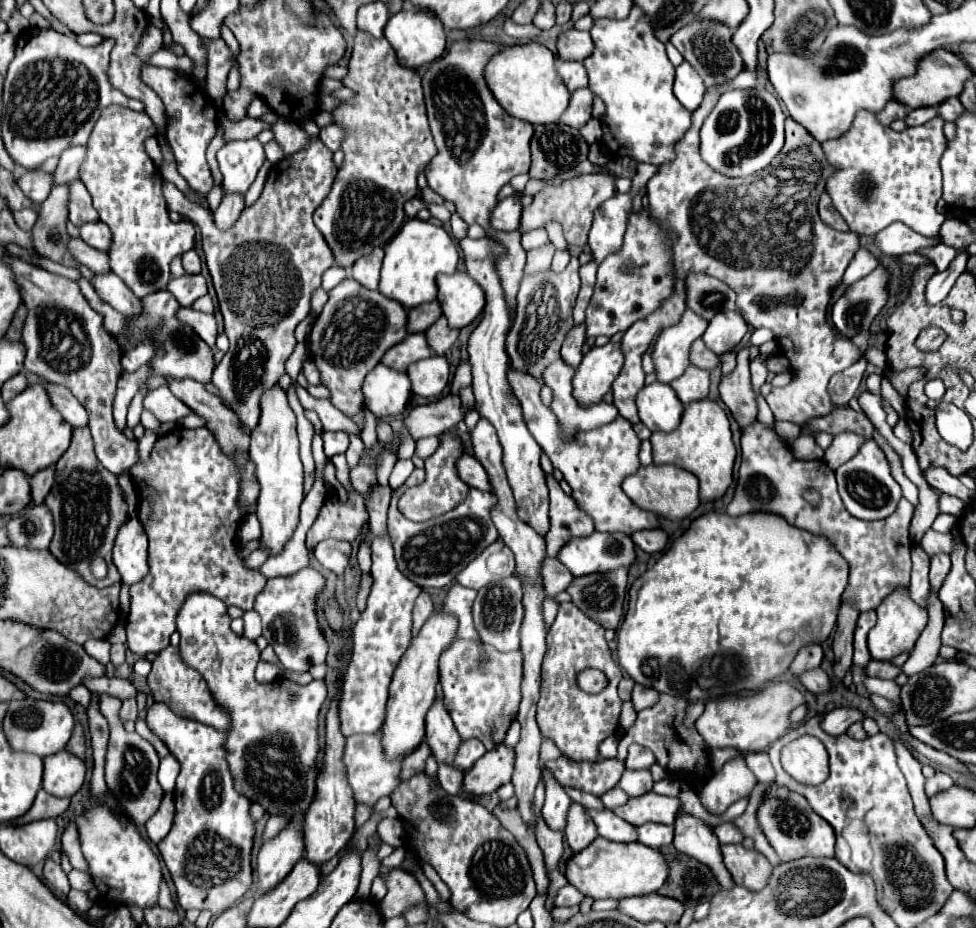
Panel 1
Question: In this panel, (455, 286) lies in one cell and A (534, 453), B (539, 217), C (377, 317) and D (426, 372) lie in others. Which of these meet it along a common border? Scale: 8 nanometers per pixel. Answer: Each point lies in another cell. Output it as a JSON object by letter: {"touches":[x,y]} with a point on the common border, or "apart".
{"A":{"touches":[481,286]},"B":"apart","C":"apart","D":"apart"}

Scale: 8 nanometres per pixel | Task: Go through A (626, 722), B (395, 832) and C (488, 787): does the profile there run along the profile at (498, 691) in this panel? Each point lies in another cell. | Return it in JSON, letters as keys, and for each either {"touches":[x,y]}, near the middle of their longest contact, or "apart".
{"A":"apart","B":"apart","C":{"touches":[496,746]}}

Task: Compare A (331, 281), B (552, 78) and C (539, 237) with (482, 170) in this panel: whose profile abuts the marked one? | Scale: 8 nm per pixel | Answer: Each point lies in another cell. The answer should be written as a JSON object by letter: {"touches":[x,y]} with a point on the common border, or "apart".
{"A":"apart","B":{"touches":[495,97]},"C":{"touches":[521,244]}}

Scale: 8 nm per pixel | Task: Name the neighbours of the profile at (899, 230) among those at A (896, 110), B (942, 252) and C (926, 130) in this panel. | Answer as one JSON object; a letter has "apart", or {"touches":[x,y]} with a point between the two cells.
{"A":"apart","B":{"touches":[928,246]},"C":{"touches":[909,228]}}

